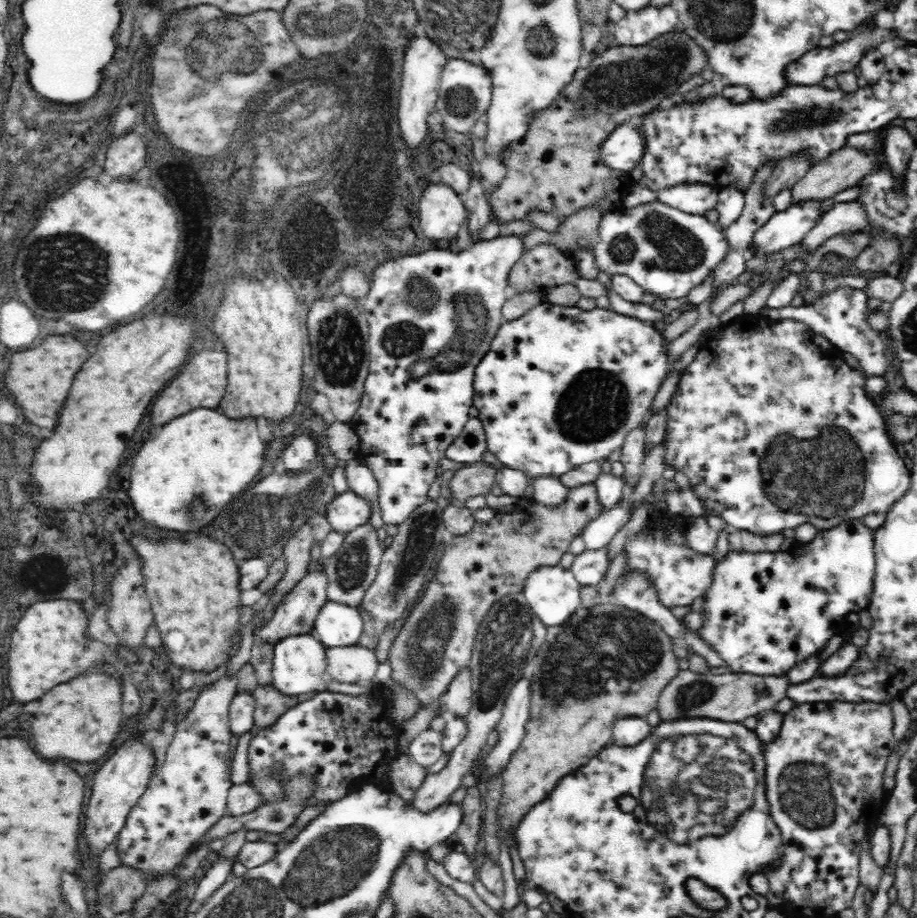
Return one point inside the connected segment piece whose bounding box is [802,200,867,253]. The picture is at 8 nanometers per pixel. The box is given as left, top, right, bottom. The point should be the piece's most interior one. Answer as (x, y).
(850, 216)

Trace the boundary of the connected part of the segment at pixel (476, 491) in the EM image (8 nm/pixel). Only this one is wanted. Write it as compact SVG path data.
M485 461L460 468L447 485L454 502L461 504L466 498L488 494L492 490L492 484L496 483L496 474L498 470Z

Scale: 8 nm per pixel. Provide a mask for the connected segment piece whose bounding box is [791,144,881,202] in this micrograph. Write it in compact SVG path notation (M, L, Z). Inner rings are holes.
M874 144L874 148L859 148L842 147L836 150L833 154L830 154L826 158L822 158L821 162L818 162L813 166L796 184L792 189L792 200L797 202L800 200L826 200L826 198L832 198L838 192L846 190L851 186L858 186L859 182L869 175L873 164L875 163L875 154L881 151L881 146Z

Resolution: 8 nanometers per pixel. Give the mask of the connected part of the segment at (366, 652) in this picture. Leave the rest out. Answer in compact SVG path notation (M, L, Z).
M360 645L327 647L327 679L357 684L372 682L379 665L374 650Z

